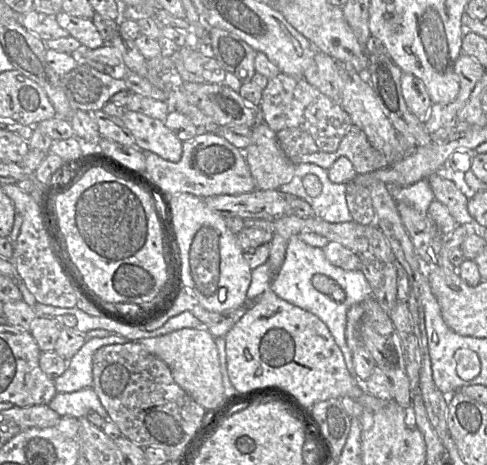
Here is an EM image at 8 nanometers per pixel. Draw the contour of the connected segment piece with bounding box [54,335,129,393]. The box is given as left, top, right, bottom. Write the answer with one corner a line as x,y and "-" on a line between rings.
118,335
87,340
81,349
68,360
65,372
54,378
56,391
58,393
71,393
92,387
94,353
103,346
127,342
129,342
127,338

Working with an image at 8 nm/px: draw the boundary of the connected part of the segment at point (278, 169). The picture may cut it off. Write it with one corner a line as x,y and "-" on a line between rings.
265,122
255,125
251,133
250,144
241,151
254,179
255,190
278,190
292,180
295,165
281,150
276,132

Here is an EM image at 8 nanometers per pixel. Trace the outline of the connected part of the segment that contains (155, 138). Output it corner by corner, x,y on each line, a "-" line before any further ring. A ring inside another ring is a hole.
129,110
120,119
133,135
135,147
173,163
180,161
183,142
163,121

